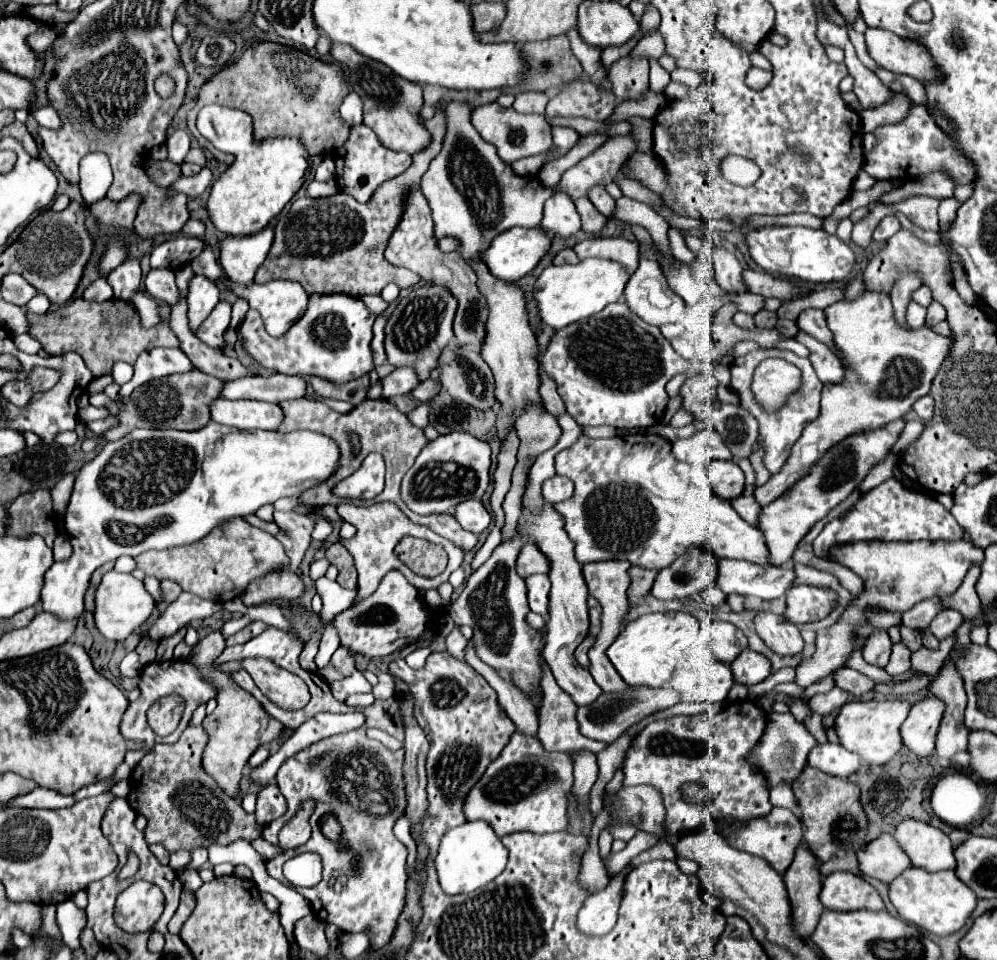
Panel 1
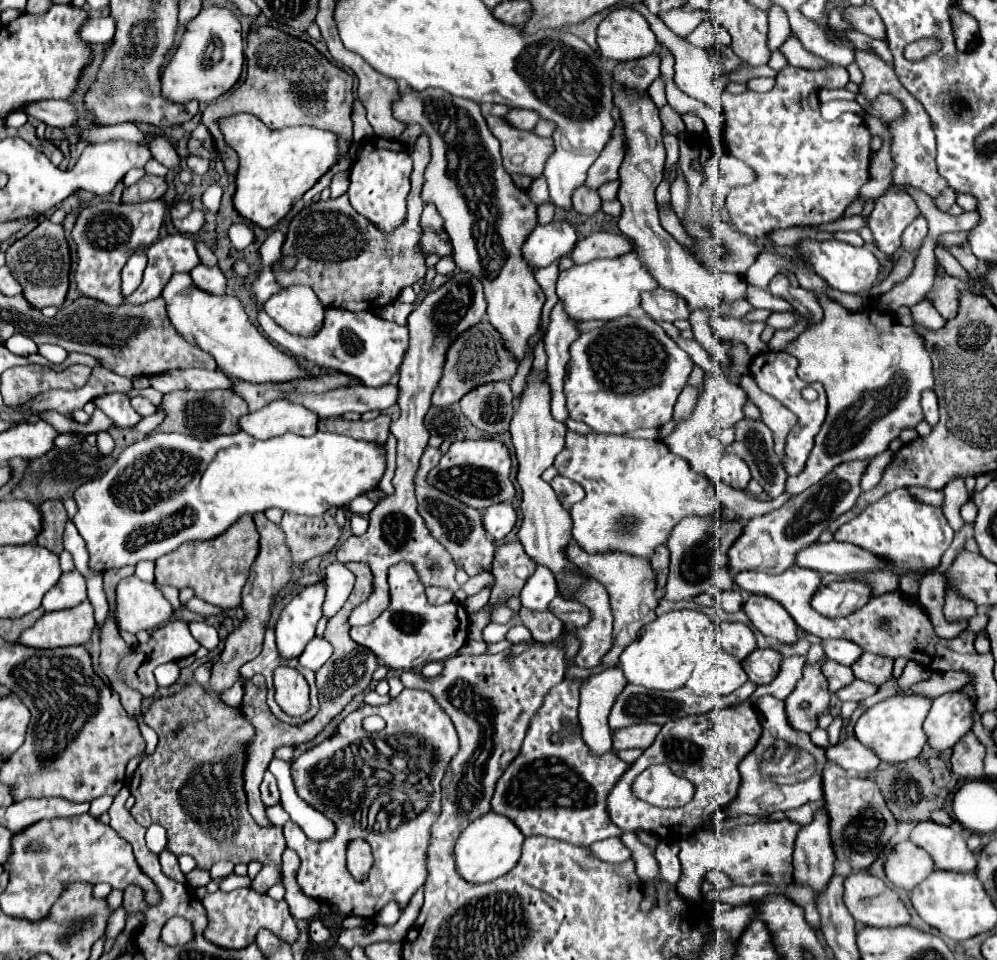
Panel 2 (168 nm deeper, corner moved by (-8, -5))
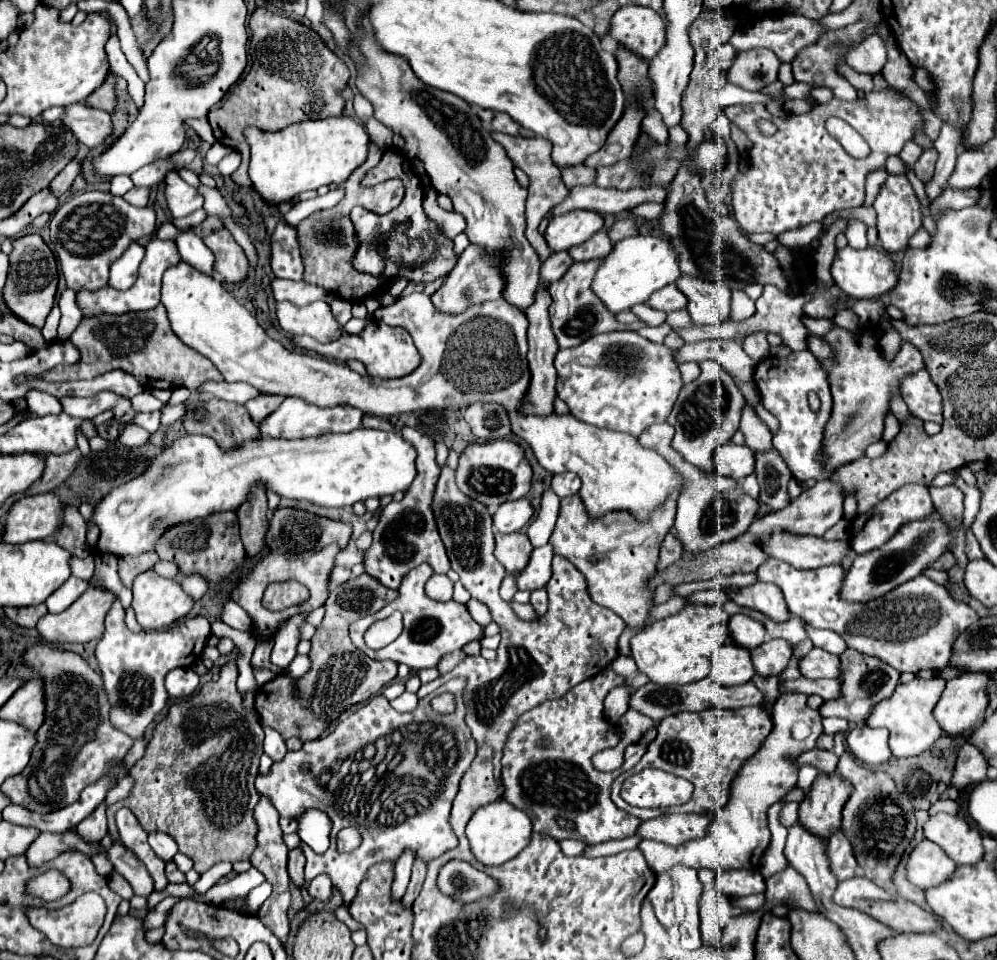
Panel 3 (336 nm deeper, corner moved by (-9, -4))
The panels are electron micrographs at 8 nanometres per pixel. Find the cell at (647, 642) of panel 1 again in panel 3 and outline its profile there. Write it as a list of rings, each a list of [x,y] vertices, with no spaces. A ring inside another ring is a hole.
[[[689,604],[681,612],[667,616],[663,620],[657,620],[645,626],[641,632],[637,632],[631,638],[631,658],[635,660],[639,672],[647,674],[649,680],[655,684],[689,684],[689,682],[703,680],[709,674],[709,656],[713,648],[729,640],[727,622],[729,622],[729,616],[723,612],[723,608],[709,606],[709,604]]]

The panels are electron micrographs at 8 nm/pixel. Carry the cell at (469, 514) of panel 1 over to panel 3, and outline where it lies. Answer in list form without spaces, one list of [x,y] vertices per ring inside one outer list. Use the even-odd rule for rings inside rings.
[[[525,498],[513,500],[497,508],[497,512],[493,514],[493,526],[501,534],[511,534],[521,530],[529,522],[531,514],[533,514],[533,508]]]

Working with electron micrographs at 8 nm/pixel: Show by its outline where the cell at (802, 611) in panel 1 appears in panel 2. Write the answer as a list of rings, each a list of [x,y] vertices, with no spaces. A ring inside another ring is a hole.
[[[844,579],[820,587],[812,599],[812,607],[824,617],[846,617],[864,607],[872,599],[872,587],[868,581]]]

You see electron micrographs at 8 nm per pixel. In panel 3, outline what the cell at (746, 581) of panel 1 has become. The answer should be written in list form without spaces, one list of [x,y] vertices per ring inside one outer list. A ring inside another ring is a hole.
[[[769,558],[755,574],[757,582],[771,582],[781,588],[793,616],[799,616],[813,628],[837,632],[849,648],[885,660],[899,672],[915,674],[919,670],[945,668],[957,636],[979,620],[971,606],[953,600],[945,586],[929,580],[927,576],[917,576],[869,604],[845,604],[839,598],[839,586],[845,576],[841,564],[799,570],[783,560]]]

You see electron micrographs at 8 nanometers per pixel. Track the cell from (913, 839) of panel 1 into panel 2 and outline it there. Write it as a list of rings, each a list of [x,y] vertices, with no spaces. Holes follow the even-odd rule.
[[[922,821],[912,829],[910,839],[930,853],[936,869],[974,871],[978,865],[976,853],[968,849],[966,839],[952,827],[934,821]]]

